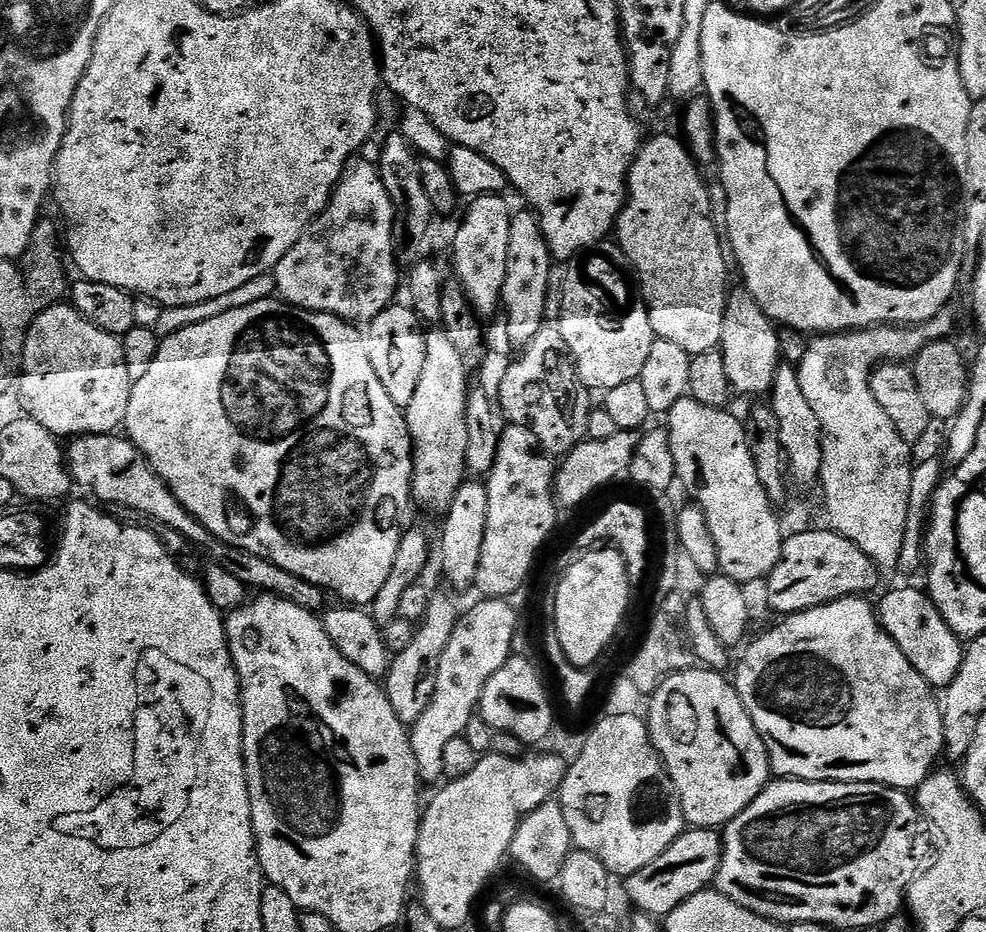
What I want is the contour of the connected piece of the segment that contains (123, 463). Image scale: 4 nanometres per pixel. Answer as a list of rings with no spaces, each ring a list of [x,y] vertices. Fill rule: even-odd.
[[[103,432],[93,436],[75,437],[69,444],[72,445],[67,445],[66,448],[66,464],[71,471],[72,479],[79,487],[81,484],[82,487],[89,488],[97,496],[97,501],[105,500],[108,504],[117,504],[117,509],[141,512],[165,523],[170,529],[182,534],[183,538],[196,548],[205,553],[208,551],[212,555],[211,559],[222,565],[230,574],[234,574],[238,582],[249,586],[297,583],[296,576],[290,574],[290,570],[282,570],[282,566],[274,566],[274,562],[258,558],[258,554],[250,554],[250,550],[235,548],[214,538],[214,534],[210,534],[210,530],[206,530],[206,526],[202,526],[202,522],[198,522],[198,518],[194,518],[194,514],[190,514],[186,506],[182,506],[182,502],[174,498],[166,482],[162,482],[162,478],[127,435]]]

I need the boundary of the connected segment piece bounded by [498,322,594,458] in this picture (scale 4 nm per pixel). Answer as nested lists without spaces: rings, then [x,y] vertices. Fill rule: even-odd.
[[[545,322],[543,326],[538,330],[538,334],[534,334],[534,338],[530,338],[530,342],[523,345],[520,357],[509,366],[504,372],[504,377],[500,380],[500,400],[498,398],[498,408],[502,413],[503,419],[508,424],[516,424],[519,420],[524,420],[524,408],[526,414],[530,416],[532,420],[532,427],[529,431],[536,438],[536,443],[549,457],[563,458],[568,453],[580,445],[588,435],[588,418],[591,415],[594,408],[578,408],[572,416],[572,424],[568,422],[570,416],[562,418],[562,414],[556,410],[556,408],[536,408],[536,404],[532,404],[532,398],[524,398],[524,390],[530,388],[532,384],[532,376],[540,376],[544,374],[544,366],[546,366],[546,360],[552,352],[556,350],[566,350],[566,338],[562,338],[562,330],[559,323]],[[526,402],[526,406],[524,406]],[[530,404],[530,406],[528,406]]]

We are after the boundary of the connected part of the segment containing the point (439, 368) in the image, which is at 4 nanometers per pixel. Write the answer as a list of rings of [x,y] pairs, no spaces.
[[[443,330],[429,331],[426,366],[406,409],[408,433],[412,439],[412,498],[424,508],[447,509],[466,480],[467,400],[470,368]]]

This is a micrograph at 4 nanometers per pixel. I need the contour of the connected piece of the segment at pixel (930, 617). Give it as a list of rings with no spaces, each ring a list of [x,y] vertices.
[[[896,588],[888,592],[878,600],[878,615],[880,624],[890,634],[890,638],[906,654],[910,666],[922,674],[926,683],[932,685],[933,689],[943,690],[954,682],[954,674],[962,666],[965,645],[960,637],[946,626],[942,614],[934,606],[931,596],[927,591],[916,588]]]

